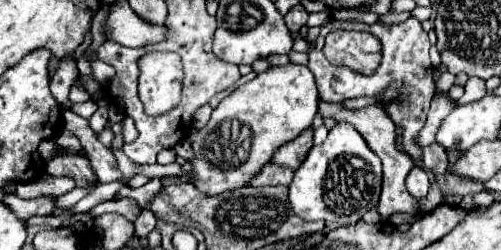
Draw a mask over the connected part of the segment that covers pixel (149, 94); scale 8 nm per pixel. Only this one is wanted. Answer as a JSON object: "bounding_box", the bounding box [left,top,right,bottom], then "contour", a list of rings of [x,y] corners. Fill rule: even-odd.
{"bounding_box":[140,52,182,114],"contour":[[[152,52],[140,60],[140,100],[148,114],[174,108],[182,90],[182,64],[178,54]]]}

